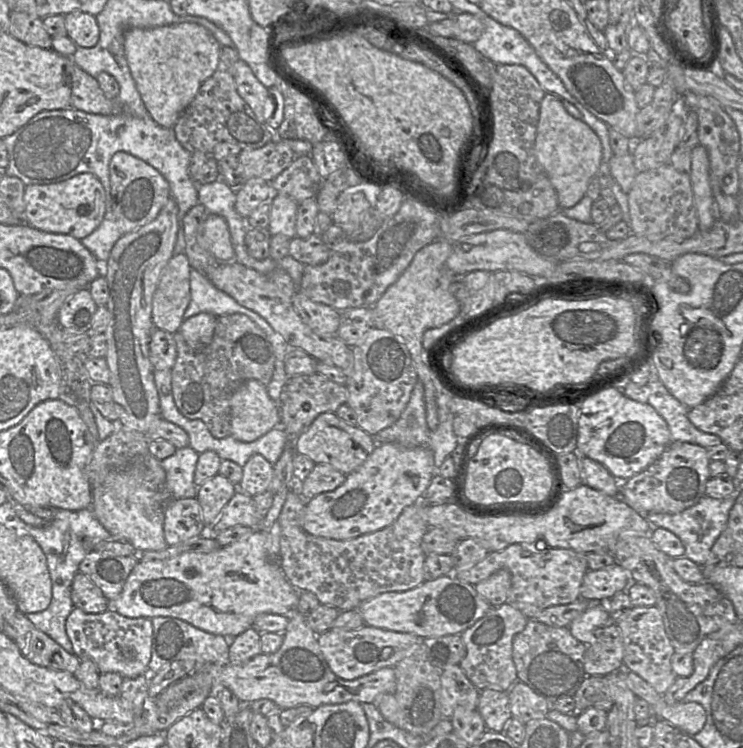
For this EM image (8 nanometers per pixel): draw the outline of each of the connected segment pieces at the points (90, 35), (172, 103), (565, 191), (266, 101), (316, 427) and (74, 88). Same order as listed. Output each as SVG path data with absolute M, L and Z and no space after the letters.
M73 11L65 15L65 27L69 37L78 48L94 47L99 41L99 27L96 16Z
M190 22L125 31L129 69L145 107L160 126L172 128L175 125L201 84L215 72L222 47L209 30Z
M551 93L543 97L534 152L557 193L560 210L564 210L576 205L586 195L589 181L599 171L602 146L597 134L585 122L569 114L561 100Z
M238 60L234 69L235 85L238 94L252 109L259 120L267 121L276 110L270 90L254 75L243 60Z
M335 413L320 414L302 434L294 439L295 453L309 457L315 464L328 464L348 475L358 469L376 448L375 439L357 425L349 425Z
M66 57L66 72L71 85L71 108L91 114L112 115L123 108L116 99L105 96L95 78Z

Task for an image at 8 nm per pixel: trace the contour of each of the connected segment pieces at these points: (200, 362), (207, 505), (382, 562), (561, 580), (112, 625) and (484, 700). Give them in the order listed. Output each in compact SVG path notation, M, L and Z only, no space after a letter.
M243 314L218 316L212 341L202 350L194 350L184 338L175 334L177 358L171 369L172 394L179 412L188 419L199 419L205 423L210 433L218 439L231 435L230 400L238 388L249 380L257 380L268 386L275 368L273 347L264 331Z
M219 474L198 487L196 499L201 506L202 519L206 526L214 525L215 519L237 491L237 485Z
M290 491L277 519L281 527L279 565L289 583L298 591L312 592L320 604L344 611L356 609L365 600L381 593L410 590L424 582L423 566L426 554L422 549L422 539L429 528L424 519L424 499L405 507L391 525L348 540L308 534L302 526L307 501L302 495Z
M543 542L518 543L501 551L492 551L472 566L455 568L452 575L461 581L476 585L497 570L507 569L511 575L507 603L521 611L528 619L536 619L540 612L550 606L570 604L581 598L582 580L588 571L586 556L586 553L572 549L550 548Z
M74 607L66 620L65 630L72 644L72 653L80 659L88 658L92 660L100 673L118 673L124 678L136 678L147 674L151 659L153 638L153 625L151 619L128 618L113 610L107 610L98 614L89 614Z
M480 690L477 711L485 722L487 731L504 732L512 714L507 691Z

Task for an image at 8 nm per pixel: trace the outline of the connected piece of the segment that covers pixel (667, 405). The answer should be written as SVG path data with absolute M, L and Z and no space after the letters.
M651 374L651 381L647 385L650 388L647 403L666 421L671 434L671 442L686 442L703 448L722 443L718 436L700 431L689 421L690 408L679 402L667 390L657 374Z

